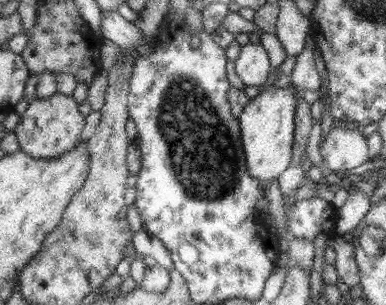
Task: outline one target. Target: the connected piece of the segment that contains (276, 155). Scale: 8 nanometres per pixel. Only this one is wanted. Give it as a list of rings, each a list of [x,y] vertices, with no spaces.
[[[276,86],[262,87],[255,98],[252,98],[241,112],[239,119],[241,142],[245,153],[245,162],[248,173],[258,180],[262,187],[269,184],[290,165],[293,152],[293,137],[295,134],[295,109],[297,106],[297,91],[291,86],[276,88]]]

